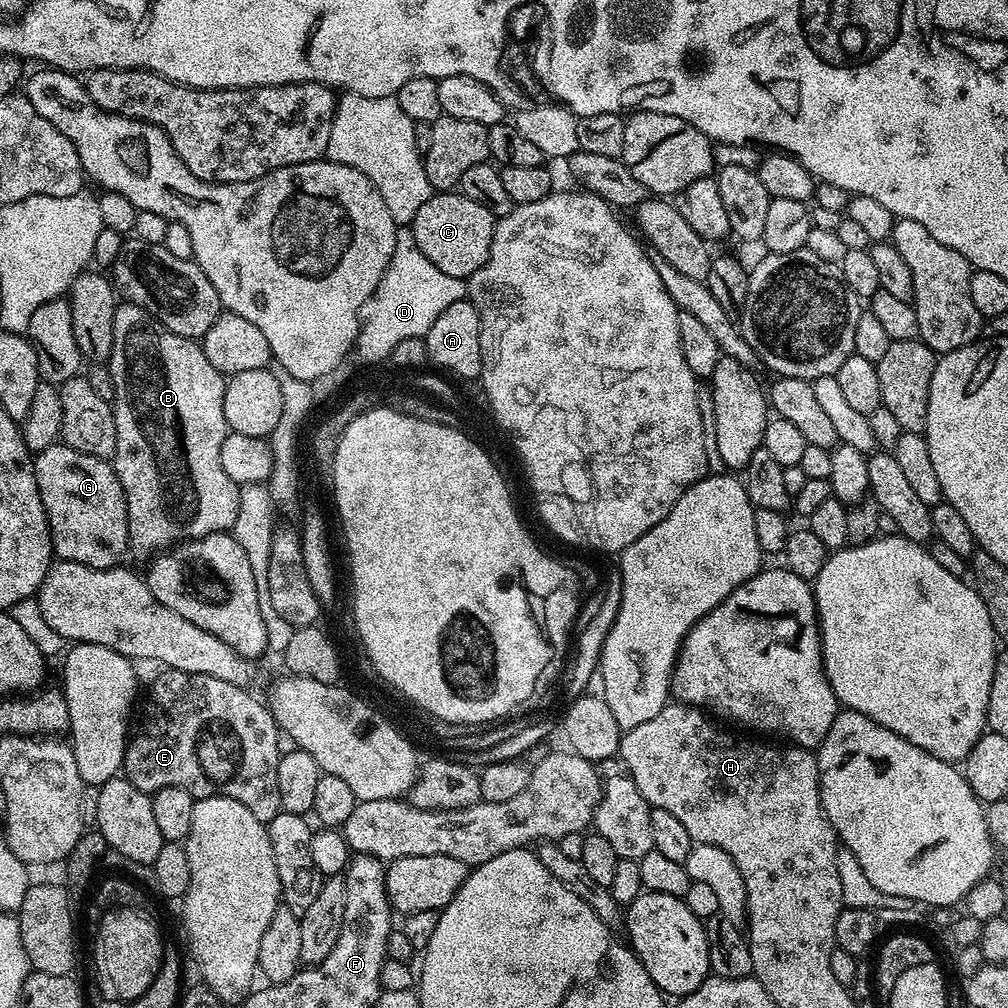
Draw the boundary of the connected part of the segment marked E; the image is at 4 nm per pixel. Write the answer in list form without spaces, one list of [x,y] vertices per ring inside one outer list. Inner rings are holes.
[[[171,670],[161,673],[149,686],[149,692],[144,696],[146,706],[141,708],[137,720],[135,717],[128,743],[124,746],[124,779],[149,794],[166,786],[182,786],[182,790],[190,790],[190,794],[197,800],[225,796],[245,804],[260,824],[268,825],[282,811],[278,798],[278,762],[281,758],[278,750],[278,725],[269,705],[259,704],[248,693],[247,687],[222,682],[222,678],[217,676]]]

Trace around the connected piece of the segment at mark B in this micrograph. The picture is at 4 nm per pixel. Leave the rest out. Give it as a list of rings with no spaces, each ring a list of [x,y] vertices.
[[[127,302],[121,303],[114,314],[114,342],[106,367],[114,382],[114,394],[111,397],[114,426],[116,427],[114,467],[128,503],[128,543],[131,551],[141,552],[142,555],[151,557],[157,550],[164,550],[175,545],[172,544],[175,540],[198,542],[203,536],[209,536],[211,532],[228,532],[234,526],[234,518],[238,518],[238,498],[241,485],[235,484],[226,475],[226,470],[222,470],[222,442],[230,431],[224,413],[225,373],[210,366],[210,358],[206,358],[203,347],[193,337],[174,334],[169,328],[156,323],[155,318],[149,312]]]

